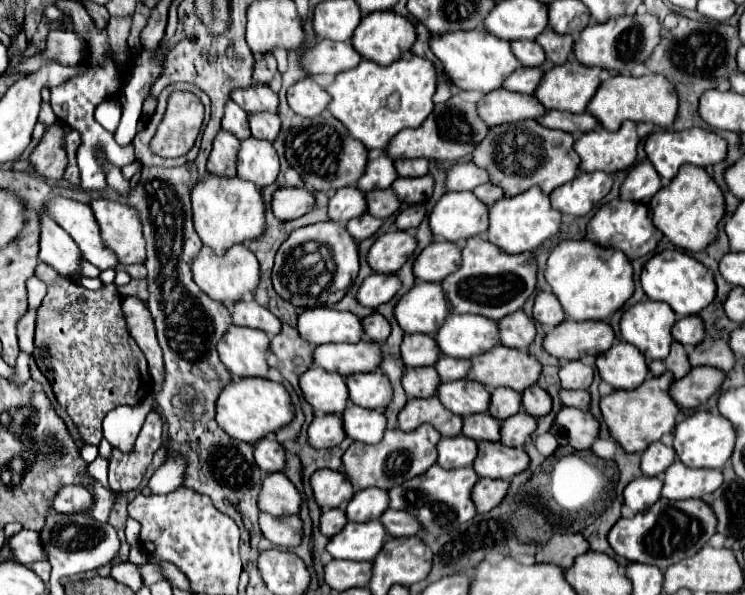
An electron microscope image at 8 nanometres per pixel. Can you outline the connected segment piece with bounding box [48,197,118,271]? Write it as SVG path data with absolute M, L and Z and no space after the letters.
M56 197L48 203L48 215L76 241L86 261L96 265L100 271L114 269L118 259L112 251L108 251L100 227L92 215L88 205L82 205L72 199Z

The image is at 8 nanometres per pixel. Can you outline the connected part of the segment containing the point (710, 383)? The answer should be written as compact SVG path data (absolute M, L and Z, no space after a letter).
M694 367L684 379L674 381L670 395L680 407L696 409L722 387L724 379L726 375L716 367Z

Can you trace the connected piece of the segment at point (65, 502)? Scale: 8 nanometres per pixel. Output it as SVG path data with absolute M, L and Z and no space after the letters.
M64 487L56 495L52 507L58 513L88 513L94 505L94 497L84 487Z

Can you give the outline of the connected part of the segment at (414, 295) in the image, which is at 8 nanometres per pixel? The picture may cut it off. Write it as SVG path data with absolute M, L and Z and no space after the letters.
M418 281L406 295L402 295L394 313L406 333L434 335L444 325L450 309L440 283Z

